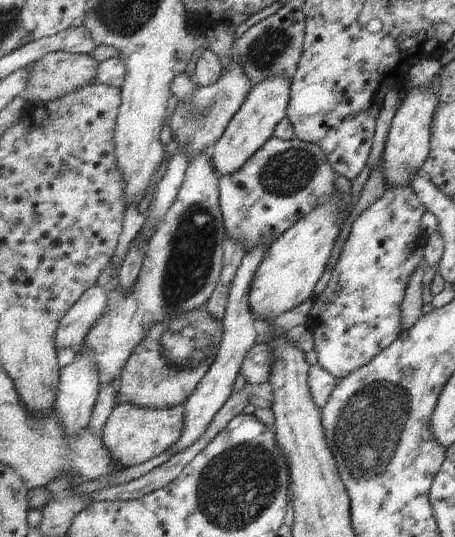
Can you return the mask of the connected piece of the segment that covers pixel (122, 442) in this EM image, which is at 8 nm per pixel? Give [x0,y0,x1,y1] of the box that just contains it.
[102,400,186,466]

